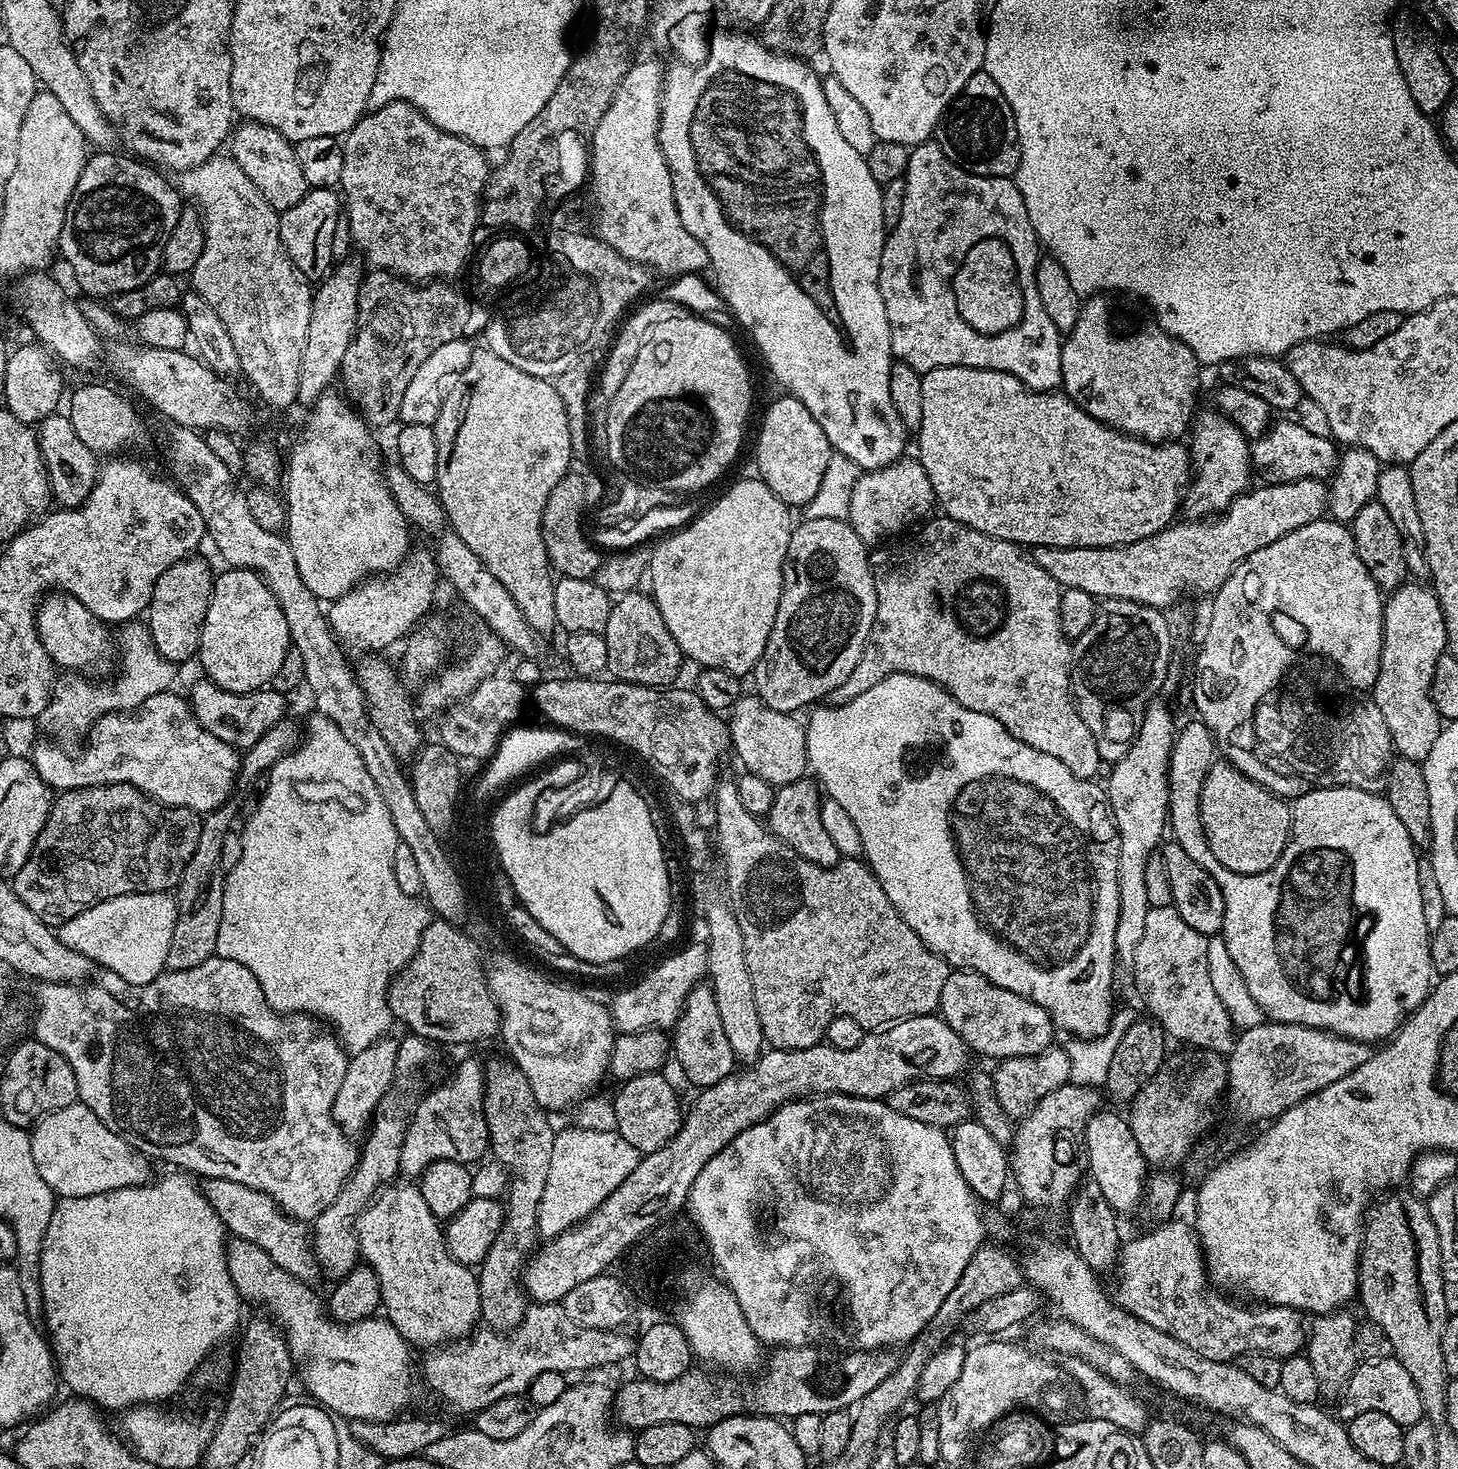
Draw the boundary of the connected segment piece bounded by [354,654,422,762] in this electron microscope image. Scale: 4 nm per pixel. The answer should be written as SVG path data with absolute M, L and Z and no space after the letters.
M364 654L361 656L364 657L360 661L355 661L354 671L356 685L362 690L364 703L368 706L370 722L374 726L374 730L378 730L378 734L382 734L386 746L390 746L390 750L395 754L397 760L411 761L420 751L422 739L420 740L420 728L416 725L416 716L412 713L412 702L408 698L407 690L403 688L405 685L398 675L397 669L395 667L392 669L380 657L383 655Z

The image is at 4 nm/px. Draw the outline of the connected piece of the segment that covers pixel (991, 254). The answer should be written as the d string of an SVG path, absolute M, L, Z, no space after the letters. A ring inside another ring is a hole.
M984 242L976 250L972 250L972 254L968 256L968 260L958 276L956 295L959 319L971 331L979 335L1002 333L1020 323L1020 298L1018 298L1018 292L1014 290L1014 284L1012 284L1008 252L998 242ZM990 276L994 278L994 282L986 280ZM996 288L1000 288L1000 290L996 290ZM1008 294L1012 294L1014 298L1006 298Z

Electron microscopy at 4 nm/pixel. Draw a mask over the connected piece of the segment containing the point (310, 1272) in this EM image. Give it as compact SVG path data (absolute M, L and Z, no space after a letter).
M208 1178L203 1181L204 1197L211 1202L212 1209L220 1215L220 1221L233 1237L246 1242L254 1242L258 1250L266 1250L278 1266L294 1278L305 1282L315 1281L322 1269L316 1263L310 1228L303 1220L296 1220L283 1212L266 1194L254 1190L250 1186L242 1186L242 1182L230 1182L226 1178Z

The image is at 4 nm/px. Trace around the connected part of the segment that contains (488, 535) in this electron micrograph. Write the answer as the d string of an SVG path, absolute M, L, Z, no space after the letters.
M477 347L470 358L470 366L466 366L466 370L462 370L462 378L458 378L458 382L454 382L454 390L450 390L446 402L442 402L442 410L434 425L434 438L438 442L438 474L434 491L440 497L440 504L444 507L449 524L458 534L458 538L462 538L462 542L466 542L466 546L470 546L470 550L474 550L474 554L478 554L478 558L486 566L486 570L490 570L490 574L494 574L494 578L498 578L498 582L502 582L502 586L506 586L506 590L510 590L510 598L514 598L514 602L518 602L518 610L522 610L522 618L526 618L526 622L537 634L544 634L551 628L555 629L557 627L554 614L556 580L554 579L554 569L548 562L543 518L544 511L548 509L549 494L558 482L562 482L562 478L567 476L572 468L570 426L566 418L566 406L558 394L555 383L542 376L526 374L526 370L518 370L518 366L510 366L510 362L506 362L506 358L498 358L498 354L488 351L487 347Z

